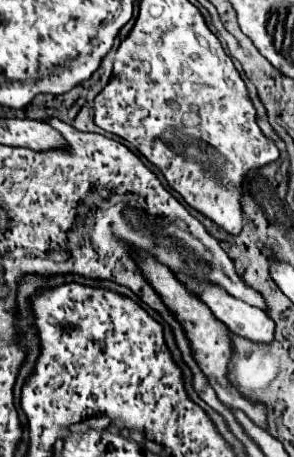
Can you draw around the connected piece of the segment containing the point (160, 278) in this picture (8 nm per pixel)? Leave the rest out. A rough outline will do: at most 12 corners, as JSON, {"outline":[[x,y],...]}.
{"outline":[[144,259],[152,287],[186,329],[218,399],[268,429],[268,407],[228,379],[232,335],[168,267]]}

